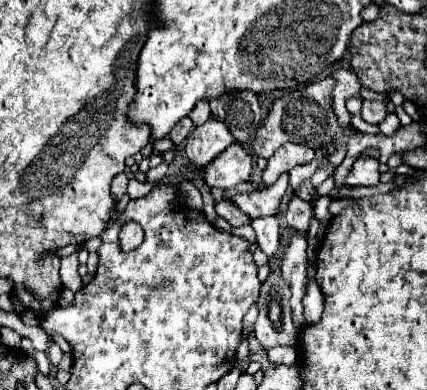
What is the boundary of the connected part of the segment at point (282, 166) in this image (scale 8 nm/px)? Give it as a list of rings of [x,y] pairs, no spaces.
[[[299,144],[281,146],[281,148],[269,158],[267,168],[263,170],[263,182],[265,182],[265,186],[275,184],[277,178],[279,178],[283,172],[287,172],[287,170],[291,170],[291,168],[303,164],[303,162],[313,160],[313,156],[315,156],[315,150],[309,148],[309,146],[299,146]]]

